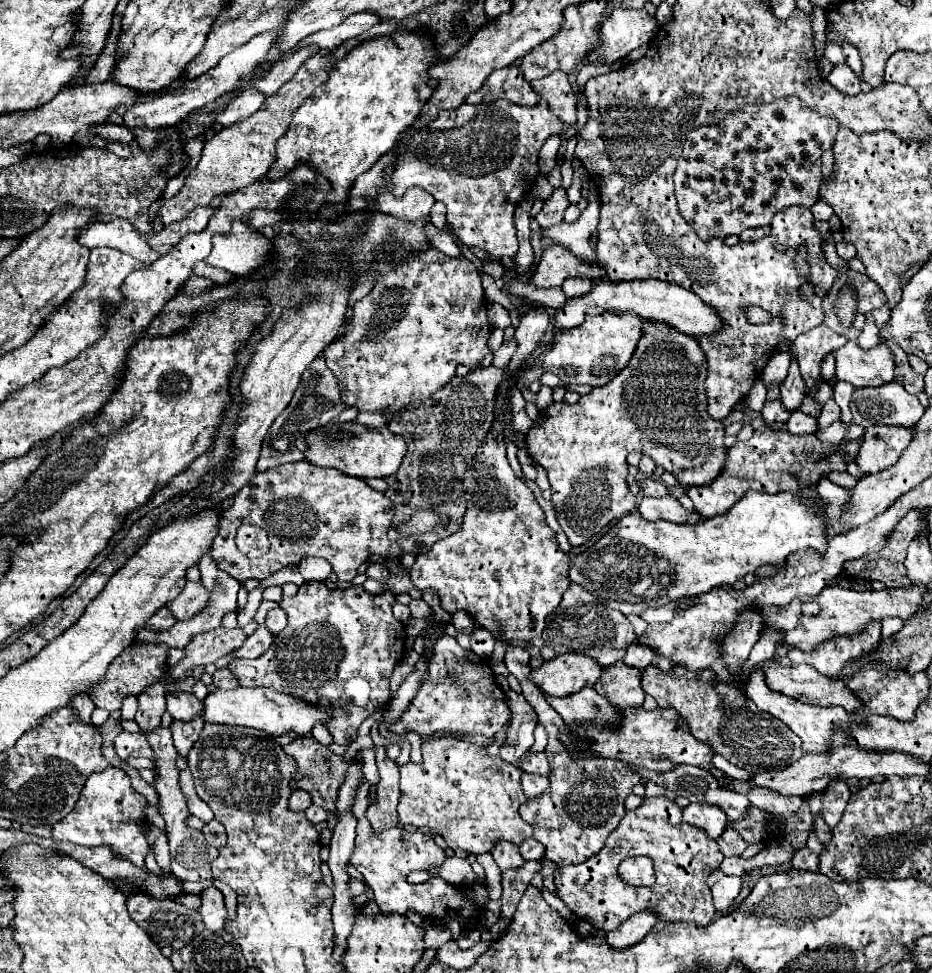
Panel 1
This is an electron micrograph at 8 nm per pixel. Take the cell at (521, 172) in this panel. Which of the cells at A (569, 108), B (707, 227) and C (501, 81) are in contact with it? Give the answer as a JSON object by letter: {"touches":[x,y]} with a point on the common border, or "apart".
{"A":{"touches":[553,112]},"B":"apart","C":{"touches":[505,100]}}

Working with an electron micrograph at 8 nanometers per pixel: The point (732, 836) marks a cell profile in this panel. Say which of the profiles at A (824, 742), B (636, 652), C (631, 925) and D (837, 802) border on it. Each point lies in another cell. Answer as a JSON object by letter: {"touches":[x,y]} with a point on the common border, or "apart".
{"A":"apart","B":"apart","C":"apart","D":"apart"}

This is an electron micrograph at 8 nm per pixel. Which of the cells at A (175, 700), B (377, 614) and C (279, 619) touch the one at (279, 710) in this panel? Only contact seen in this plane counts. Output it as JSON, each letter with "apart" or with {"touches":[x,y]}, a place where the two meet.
{"A":{"touches":[203,708]},"B":{"touches":[288,693]},"C":"apart"}

